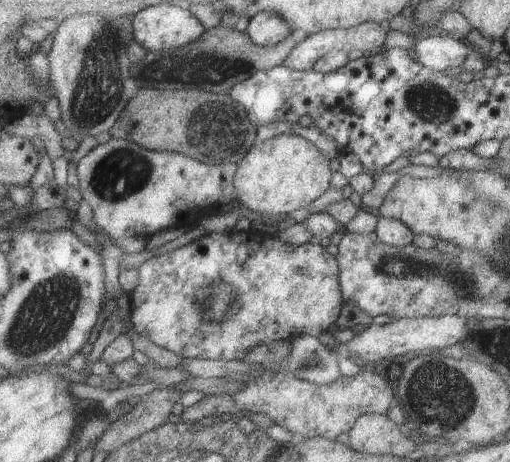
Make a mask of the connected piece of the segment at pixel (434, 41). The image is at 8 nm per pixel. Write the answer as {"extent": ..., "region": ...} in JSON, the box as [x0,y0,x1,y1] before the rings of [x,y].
{"extent":[411,35,469,71],"region":[[[435,35],[414,42],[411,56],[417,63],[435,71],[460,67],[469,53],[469,47],[446,35]]]}

